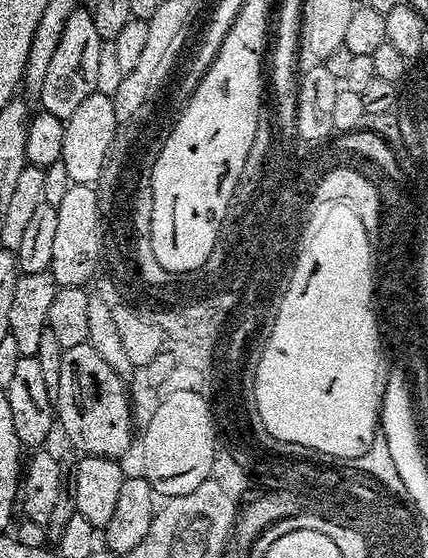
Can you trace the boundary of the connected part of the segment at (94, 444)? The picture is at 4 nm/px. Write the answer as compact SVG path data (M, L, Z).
M88 343L66 349L61 358L61 378L57 381L57 390L53 394L55 415L58 427L63 427L65 435L71 439L75 448L80 448L80 453L88 456L110 456L123 458L131 448L131 400L127 397L127 388L124 377L113 374L113 366L97 354Z

